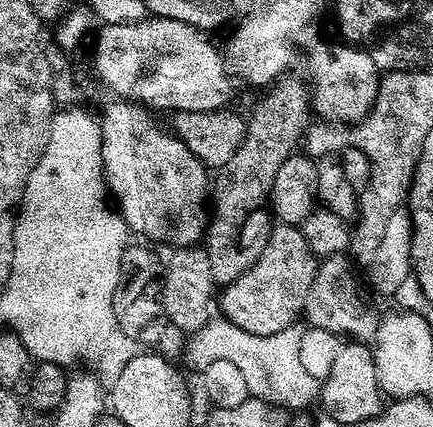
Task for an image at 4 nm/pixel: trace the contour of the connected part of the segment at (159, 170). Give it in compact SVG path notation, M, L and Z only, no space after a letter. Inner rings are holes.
M110 100L110 103L103 108L102 114L100 113L100 125L102 127L102 173L106 189L109 197L116 203L118 213L125 220L127 231L134 233L135 230L136 233L143 234L146 238L155 238L158 242L162 242L167 238L172 244L171 247L174 248L194 248L205 239L208 229L208 187L211 185L212 178L208 173L207 167L202 165L202 161L196 156L192 156L192 152L188 152L186 145L172 132L168 132L163 123L162 127L154 118L157 117L146 107L129 100Z

